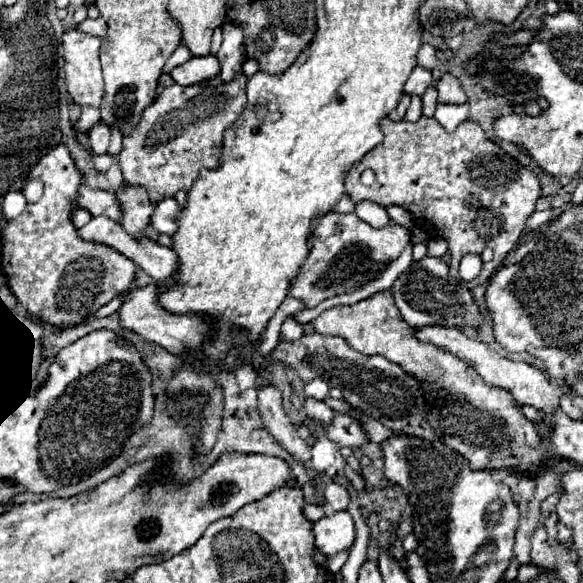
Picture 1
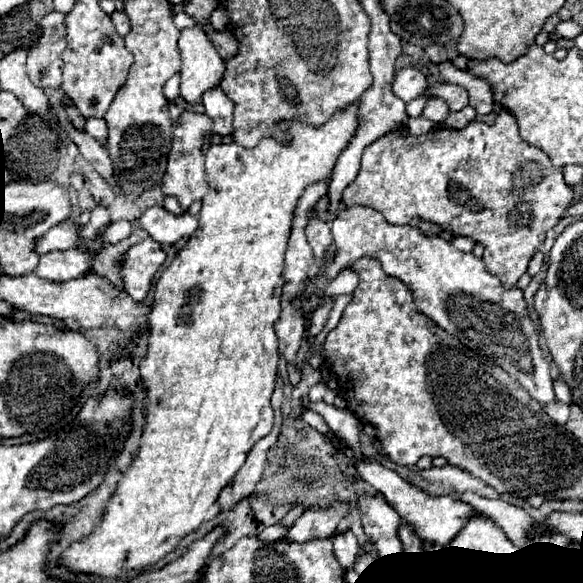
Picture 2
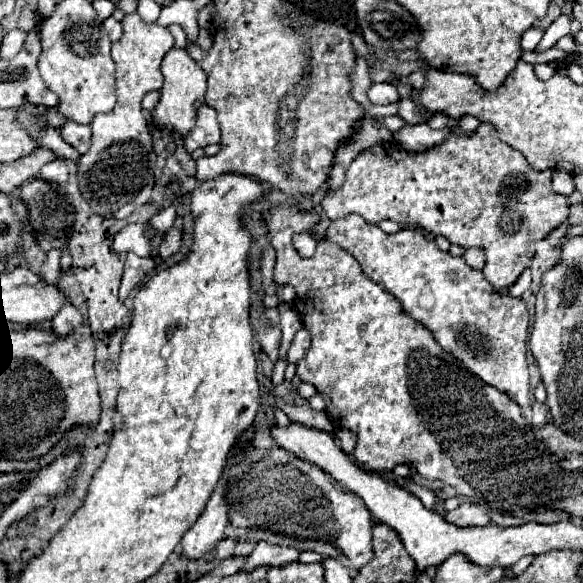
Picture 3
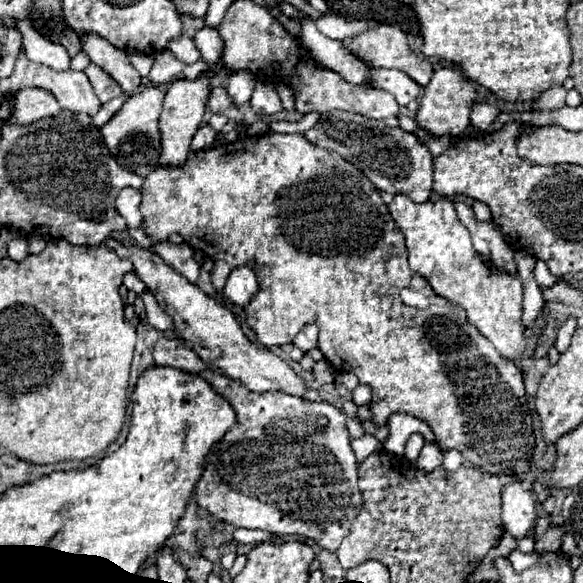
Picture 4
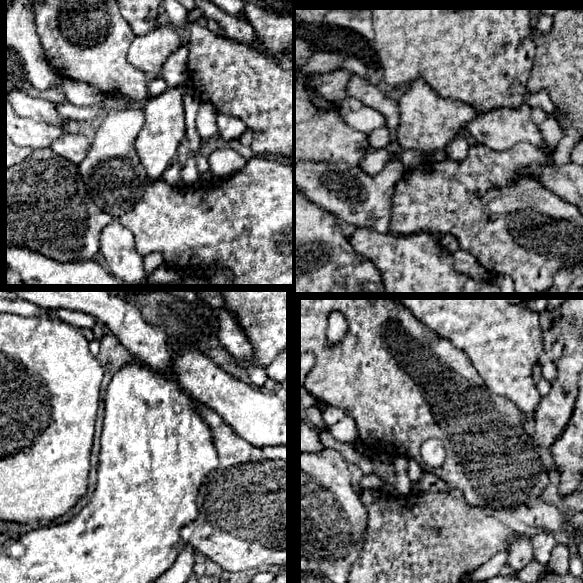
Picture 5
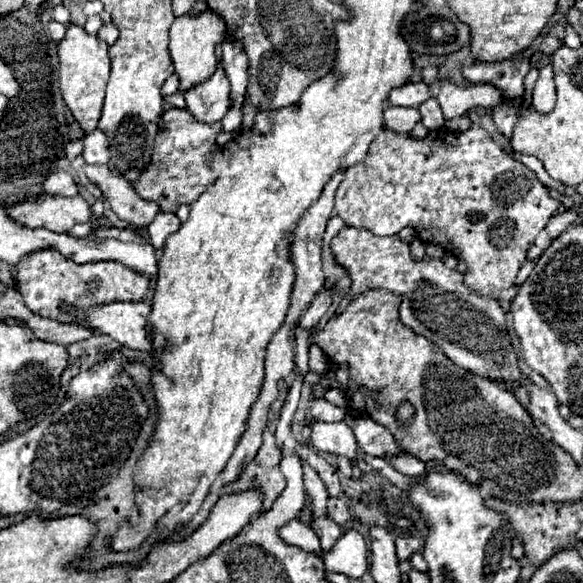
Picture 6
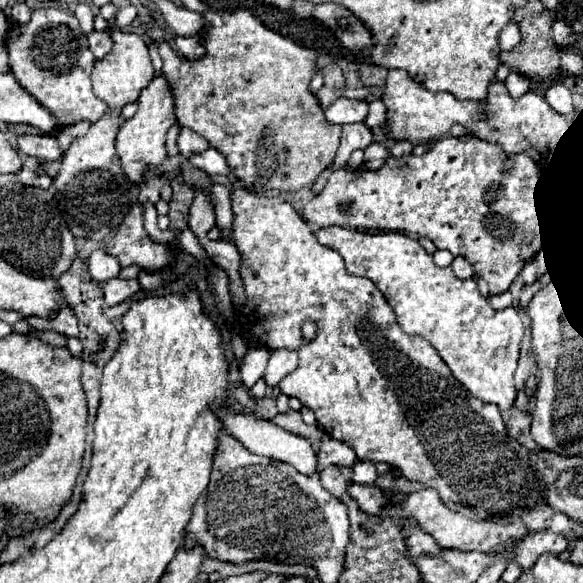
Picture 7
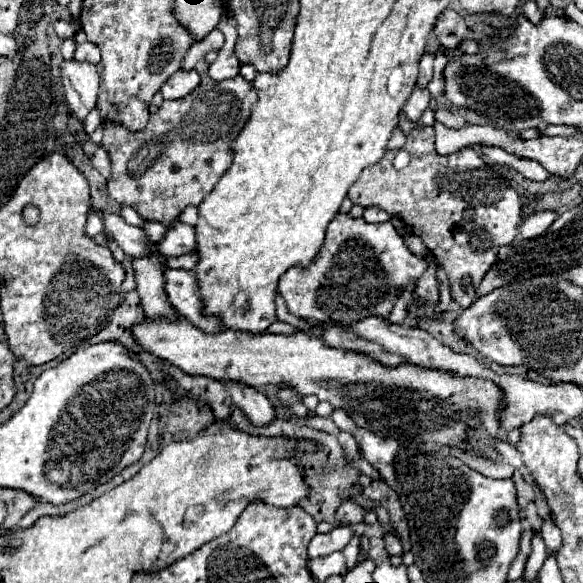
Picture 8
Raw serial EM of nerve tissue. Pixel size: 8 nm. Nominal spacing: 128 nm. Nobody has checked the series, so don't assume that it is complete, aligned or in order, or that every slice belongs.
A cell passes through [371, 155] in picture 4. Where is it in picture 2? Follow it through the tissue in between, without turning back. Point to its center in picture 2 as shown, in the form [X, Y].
[457, 120]

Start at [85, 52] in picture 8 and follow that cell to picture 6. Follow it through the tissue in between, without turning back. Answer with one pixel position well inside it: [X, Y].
[109, 33]

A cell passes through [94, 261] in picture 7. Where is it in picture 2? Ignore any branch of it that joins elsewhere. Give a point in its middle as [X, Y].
[161, 224]

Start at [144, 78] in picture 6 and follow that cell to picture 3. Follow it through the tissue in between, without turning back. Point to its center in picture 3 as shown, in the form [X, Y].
[117, 175]

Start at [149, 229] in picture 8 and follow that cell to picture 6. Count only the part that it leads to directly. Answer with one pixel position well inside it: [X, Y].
[129, 206]

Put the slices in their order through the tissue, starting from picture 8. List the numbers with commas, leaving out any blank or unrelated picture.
8, 1, 6, 2, 3, 7, 5, 4

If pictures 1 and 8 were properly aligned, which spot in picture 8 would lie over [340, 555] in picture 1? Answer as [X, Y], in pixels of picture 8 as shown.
[338, 572]

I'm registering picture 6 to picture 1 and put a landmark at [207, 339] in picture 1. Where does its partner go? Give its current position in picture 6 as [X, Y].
[213, 354]

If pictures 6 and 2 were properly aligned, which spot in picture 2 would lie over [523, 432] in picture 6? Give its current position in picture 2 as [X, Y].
[533, 422]

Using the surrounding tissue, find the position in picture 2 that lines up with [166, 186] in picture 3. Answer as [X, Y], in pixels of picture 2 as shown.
[183, 176]

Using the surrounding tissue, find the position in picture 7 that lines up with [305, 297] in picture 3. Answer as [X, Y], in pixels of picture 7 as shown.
[288, 308]

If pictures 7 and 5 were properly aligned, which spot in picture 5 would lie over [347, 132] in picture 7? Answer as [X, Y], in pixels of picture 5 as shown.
[372, 131]

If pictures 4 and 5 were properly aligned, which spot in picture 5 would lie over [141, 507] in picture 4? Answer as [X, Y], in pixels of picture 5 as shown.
[125, 550]

